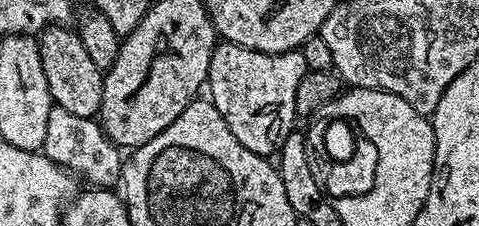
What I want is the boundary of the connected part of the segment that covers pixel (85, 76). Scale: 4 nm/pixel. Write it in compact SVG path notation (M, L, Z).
M52 25L38 32L41 65L45 69L45 81L49 81L51 102L77 117L95 119L101 105L104 72L93 65L85 45L81 45L78 30L67 25Z

